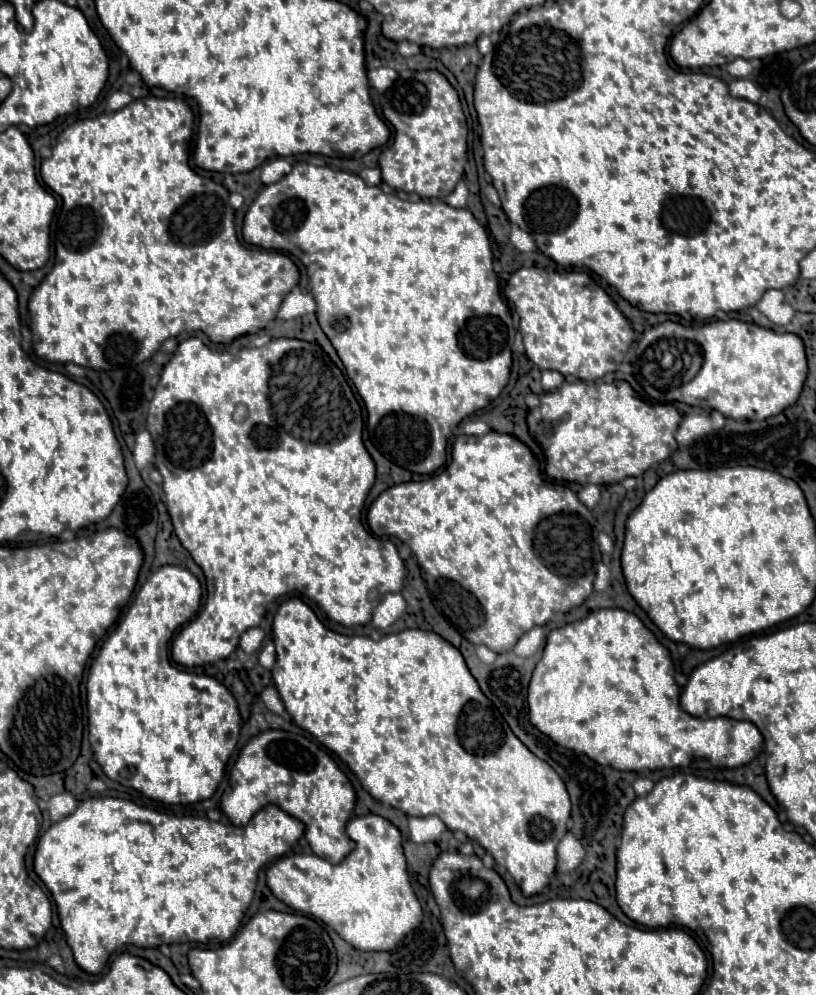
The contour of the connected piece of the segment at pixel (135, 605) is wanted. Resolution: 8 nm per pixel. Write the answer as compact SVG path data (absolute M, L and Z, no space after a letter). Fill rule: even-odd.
M162 566L148 576L122 620L100 646L88 670L88 738L96 762L104 774L144 796L164 804L192 804L210 798L224 766L238 742L240 714L234 696L214 678L198 676L176 668L168 656L168 644L184 622L200 608L202 588L196 576L182 566Z

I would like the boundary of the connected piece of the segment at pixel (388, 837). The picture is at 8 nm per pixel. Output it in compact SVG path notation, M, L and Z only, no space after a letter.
M376 814L352 818L348 832L350 840L356 846L340 864L330 864L322 858L316 858L314 854L284 856L266 870L266 884L278 900L302 914L322 920L356 950L392 950L408 932L412 932L422 922L422 908L406 872L400 832L392 822Z

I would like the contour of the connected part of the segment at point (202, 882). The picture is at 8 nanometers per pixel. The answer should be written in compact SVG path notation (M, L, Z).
M88 798L88 800L82 800L70 816L52 824L38 838L36 852L34 852L34 872L46 884L46 888L52 892L52 898L56 902L58 916L60 916L60 926L66 934L66 942L74 954L76 964L84 972L98 974L98 972L102 972L110 954L114 954L118 948L122 948L126 944L132 944L138 948L158 948L160 944L180 944L180 942L200 942L206 946L216 946L216 944L228 942L234 936L234 932L238 930L238 926L244 918L244 912L254 898L254 888L256 888L256 878L258 878L260 868L266 866L270 860L280 858L288 848L292 848L296 844L296 840L302 836L302 832L304 832L304 824L300 820L288 816L286 812L282 812L278 806L272 806L272 804L262 808L246 826L234 826L234 824L226 824L226 822L210 822L206 818L176 818L176 816L170 816L164 812L142 808L142 806L138 806L130 800L122 800L122 798Z

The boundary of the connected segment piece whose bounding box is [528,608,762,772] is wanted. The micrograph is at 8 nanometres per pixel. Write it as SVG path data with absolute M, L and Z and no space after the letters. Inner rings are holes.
M604 608L548 634L542 658L528 684L528 714L530 724L552 742L616 770L686 768L694 760L704 758L714 768L738 768L752 762L762 750L762 734L752 722L722 716L708 720L694 718L680 708L678 696L680 690L674 682L668 650L634 614L620 608Z

